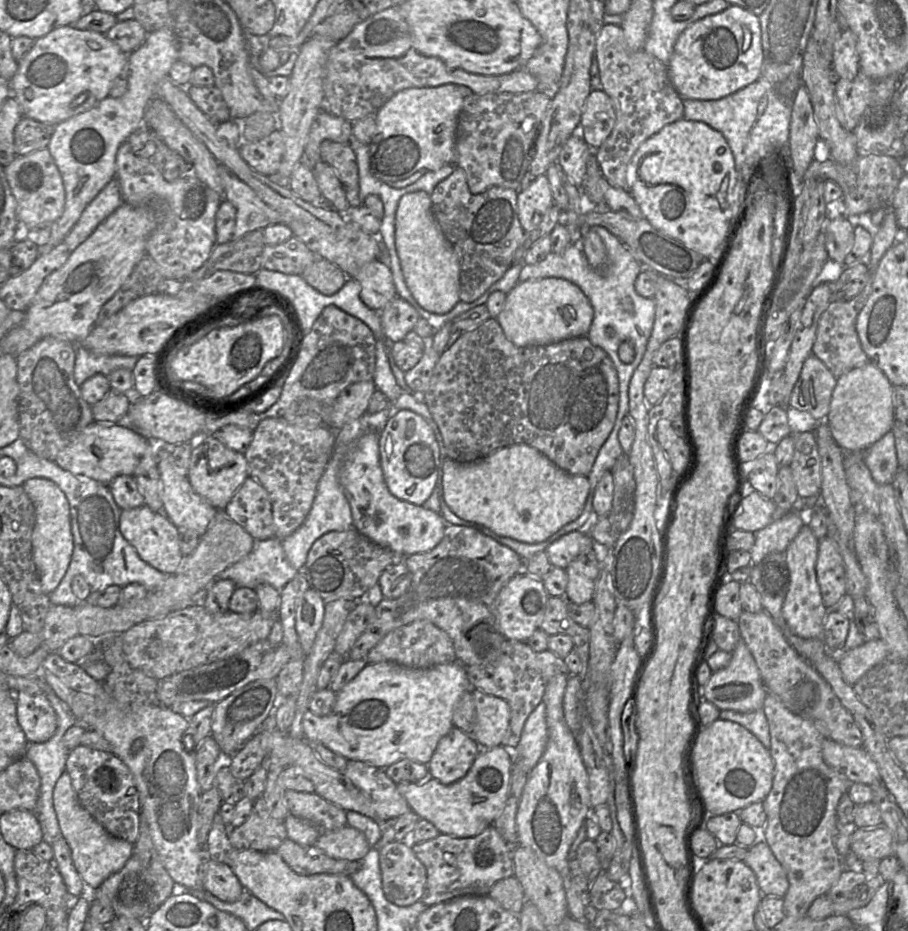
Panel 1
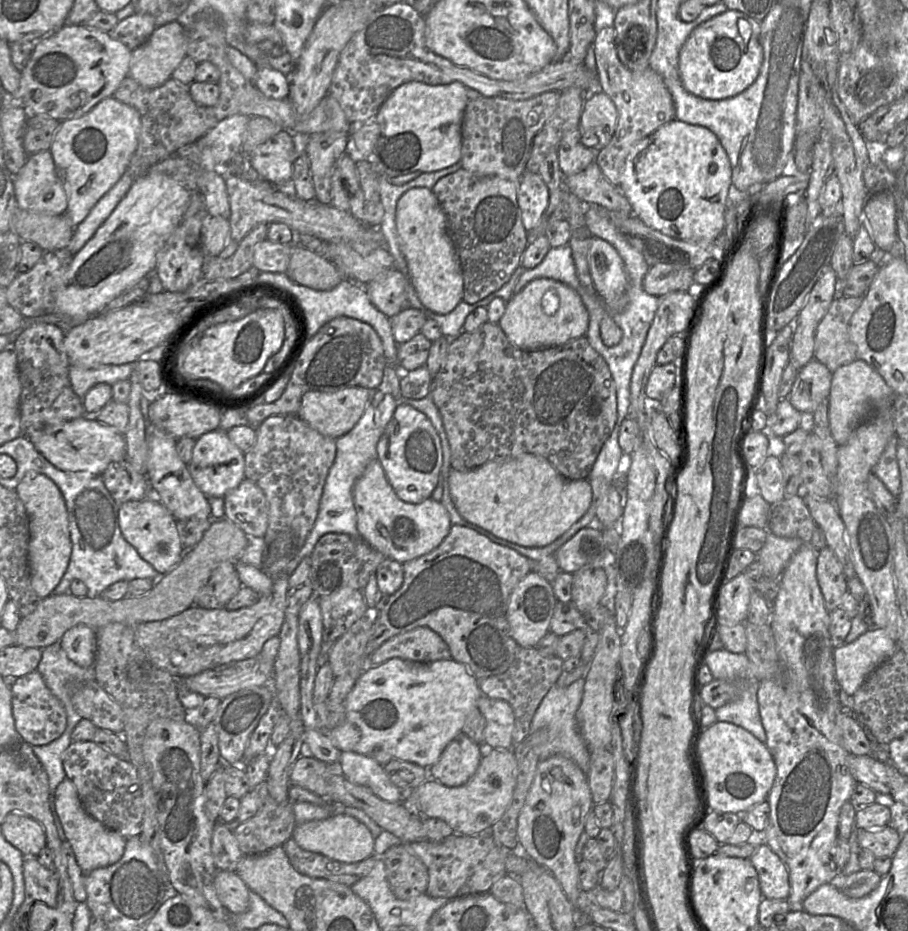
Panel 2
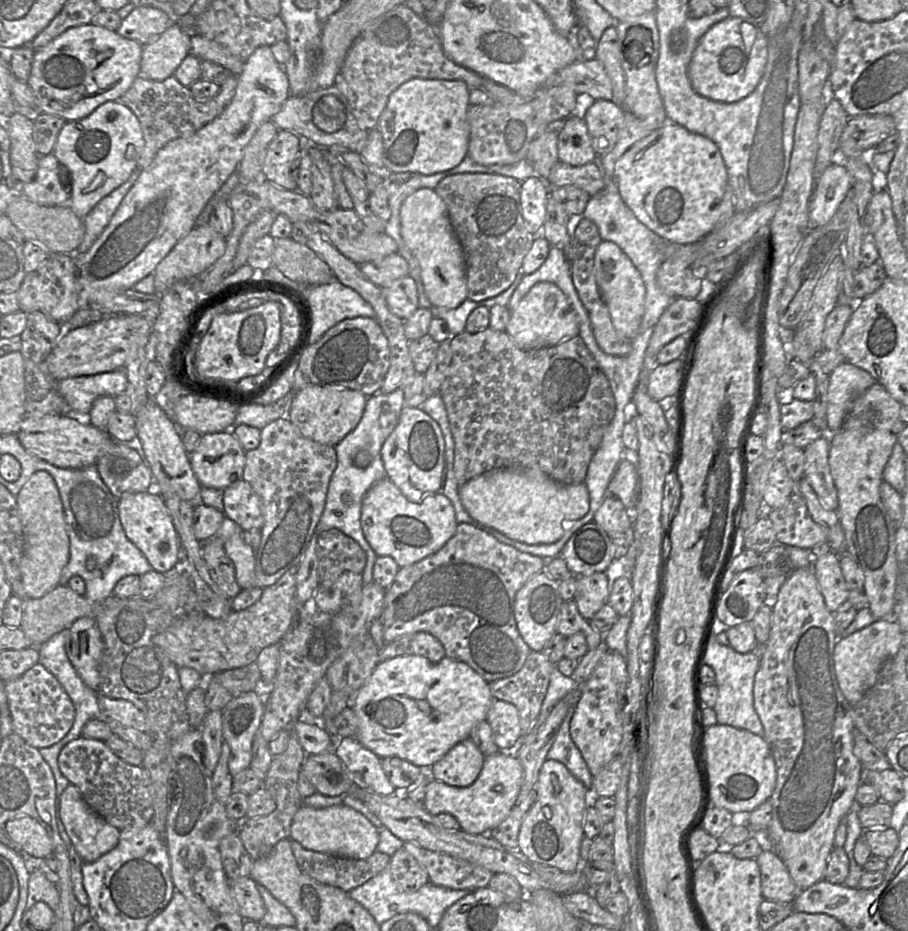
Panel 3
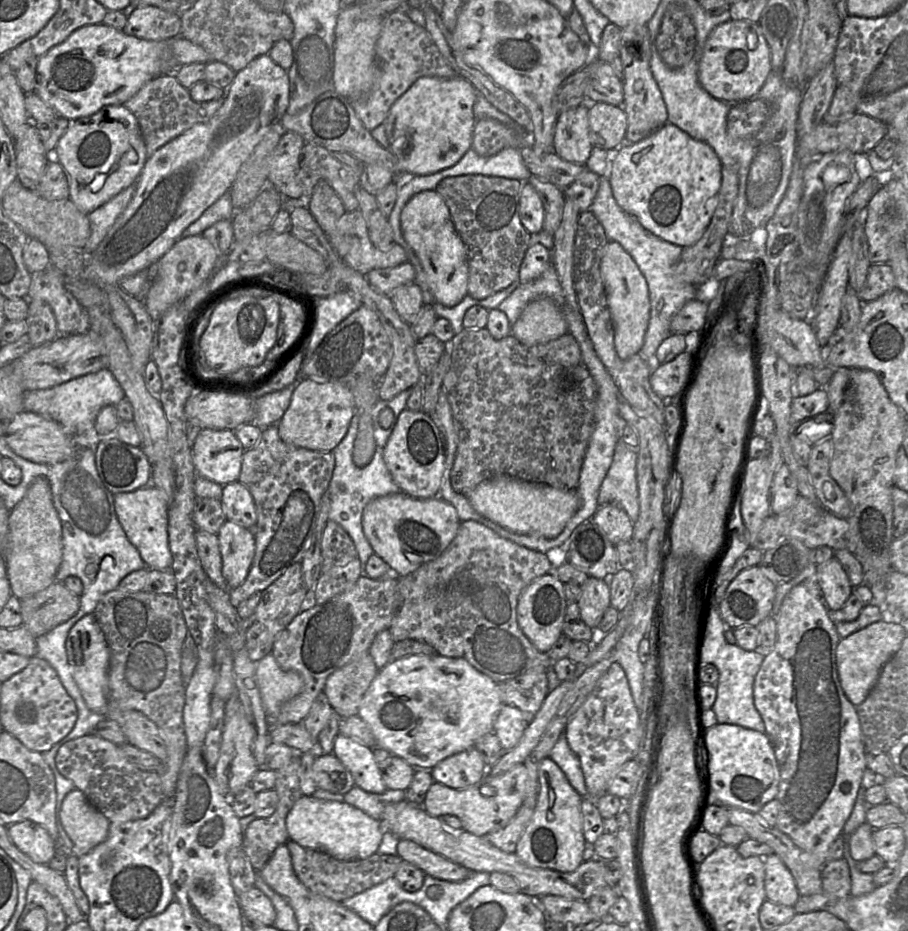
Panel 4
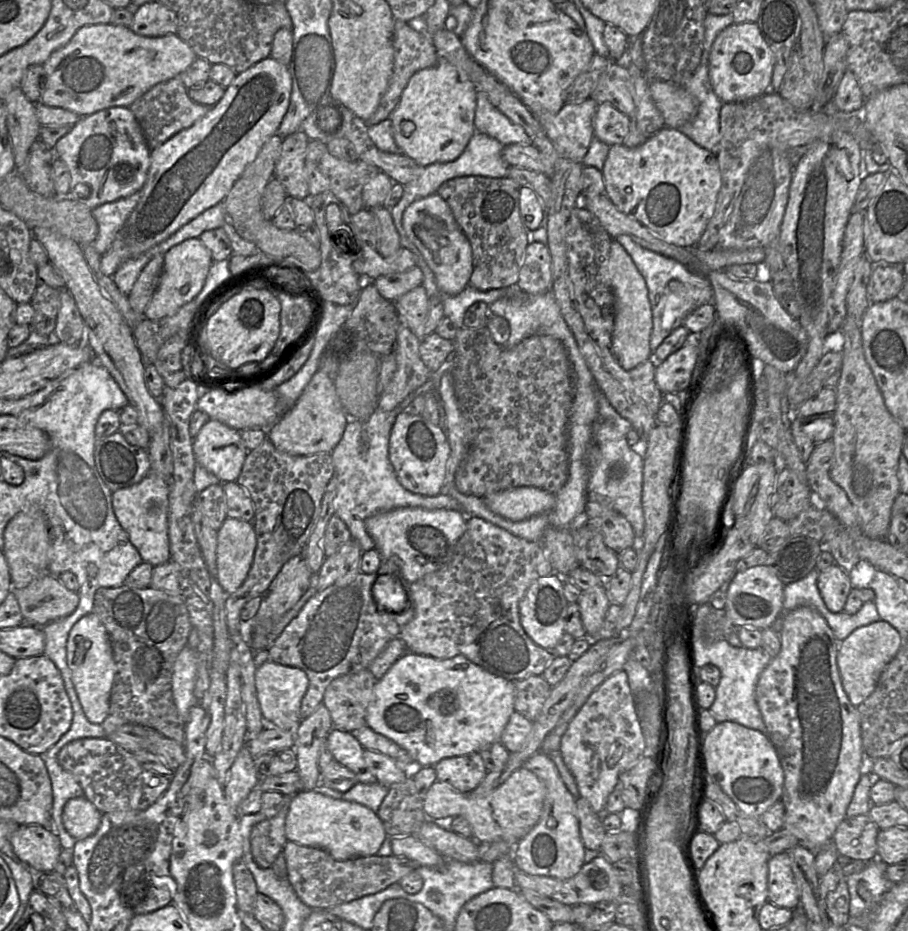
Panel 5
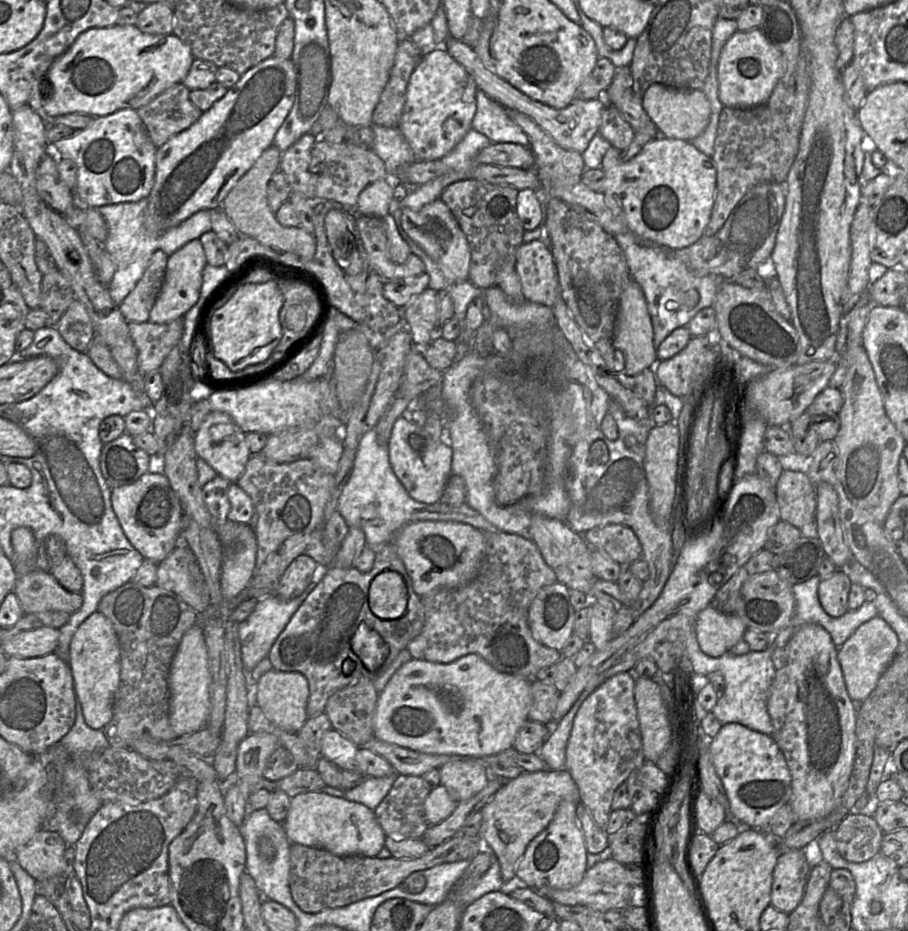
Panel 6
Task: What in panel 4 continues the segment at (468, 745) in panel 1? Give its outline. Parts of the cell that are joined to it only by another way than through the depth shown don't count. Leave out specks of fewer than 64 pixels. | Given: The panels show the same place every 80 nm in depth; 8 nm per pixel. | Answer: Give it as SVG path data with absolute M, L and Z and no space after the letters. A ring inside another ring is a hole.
M475 746L453 754L432 769L434 781L454 789L465 789L479 783L487 766Z

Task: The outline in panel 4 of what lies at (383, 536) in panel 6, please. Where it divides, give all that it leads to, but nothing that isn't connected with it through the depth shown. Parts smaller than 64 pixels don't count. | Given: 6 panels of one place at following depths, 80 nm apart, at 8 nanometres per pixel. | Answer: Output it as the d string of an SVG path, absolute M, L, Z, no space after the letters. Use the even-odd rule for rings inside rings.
M409 388L402 391L391 400L384 401L379 399L374 405L371 411L371 416L376 449L372 461L367 466L359 468L353 462L353 448L359 425L359 415L356 411L351 419L345 437L332 451L335 458L335 467L328 487L328 496L330 499L329 520L338 523L351 537L362 565L362 574L364 574L364 565L368 561L369 557L374 553L372 546L366 539L363 532L363 510L365 506L376 497L400 492L399 486L393 480L392 475L385 464L383 452L400 413L407 408L406 403L411 392L412 388ZM385 408L390 408L394 414L392 424L386 429L384 429L379 423L379 415Z

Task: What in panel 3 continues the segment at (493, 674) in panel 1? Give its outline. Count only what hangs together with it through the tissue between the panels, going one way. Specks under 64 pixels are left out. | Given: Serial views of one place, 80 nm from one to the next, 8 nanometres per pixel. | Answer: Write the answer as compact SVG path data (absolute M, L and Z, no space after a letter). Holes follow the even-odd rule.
M531 651L518 672L489 683L494 699L517 707L522 735L529 732L540 713L554 666L541 651Z

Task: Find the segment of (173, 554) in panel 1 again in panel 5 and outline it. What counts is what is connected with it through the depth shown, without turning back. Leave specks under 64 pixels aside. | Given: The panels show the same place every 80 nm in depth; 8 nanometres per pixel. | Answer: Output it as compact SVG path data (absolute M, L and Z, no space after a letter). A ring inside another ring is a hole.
M149 472L139 483L112 492L113 510L142 560L153 567L171 560L168 536L169 483Z

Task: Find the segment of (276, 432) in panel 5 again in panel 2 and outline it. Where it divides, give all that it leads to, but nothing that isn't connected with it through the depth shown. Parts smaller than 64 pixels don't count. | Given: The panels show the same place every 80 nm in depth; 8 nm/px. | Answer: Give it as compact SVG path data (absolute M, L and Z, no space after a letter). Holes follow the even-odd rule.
M346 387L332 392L309 391L302 399L298 417L320 434L337 439L348 433L359 421L367 405L370 390L364 387Z

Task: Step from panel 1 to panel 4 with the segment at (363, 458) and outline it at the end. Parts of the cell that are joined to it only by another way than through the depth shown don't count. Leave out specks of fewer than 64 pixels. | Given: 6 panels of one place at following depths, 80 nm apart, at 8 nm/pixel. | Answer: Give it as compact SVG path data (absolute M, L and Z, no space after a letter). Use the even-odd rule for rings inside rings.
M401 491L372 499L362 515L363 532L374 553L398 576L437 559L455 538L460 523L456 509L442 498L416 499Z

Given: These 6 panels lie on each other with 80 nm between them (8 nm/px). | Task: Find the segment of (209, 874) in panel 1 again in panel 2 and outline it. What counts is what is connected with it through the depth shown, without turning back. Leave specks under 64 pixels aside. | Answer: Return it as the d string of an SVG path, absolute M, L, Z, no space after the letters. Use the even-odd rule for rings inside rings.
M218 870L214 878L214 886L227 912L241 914L248 909L251 890L236 872Z

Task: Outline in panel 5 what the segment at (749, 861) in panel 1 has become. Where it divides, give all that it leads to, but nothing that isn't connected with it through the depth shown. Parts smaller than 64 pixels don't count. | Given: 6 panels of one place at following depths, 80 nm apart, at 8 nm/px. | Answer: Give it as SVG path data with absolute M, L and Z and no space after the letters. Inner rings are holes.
M788 852L772 855L768 862L768 901L791 910L801 908Z

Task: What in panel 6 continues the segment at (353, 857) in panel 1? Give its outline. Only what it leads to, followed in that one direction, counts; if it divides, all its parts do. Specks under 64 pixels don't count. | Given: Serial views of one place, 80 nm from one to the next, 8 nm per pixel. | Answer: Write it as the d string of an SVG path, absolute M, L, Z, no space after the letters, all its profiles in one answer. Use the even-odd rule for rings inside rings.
M306 792L293 797L283 825L291 843L323 848L340 857L375 857L384 847L386 839L374 812L367 806L324 792Z

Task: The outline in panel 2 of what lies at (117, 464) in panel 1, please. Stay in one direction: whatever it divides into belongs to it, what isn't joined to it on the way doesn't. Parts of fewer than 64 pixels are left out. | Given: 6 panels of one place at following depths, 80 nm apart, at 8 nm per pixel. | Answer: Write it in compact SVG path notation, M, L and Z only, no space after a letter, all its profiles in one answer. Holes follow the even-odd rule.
M86 414L62 424L45 426L30 433L28 440L51 464L65 472L101 476L110 464L126 460L124 434Z

